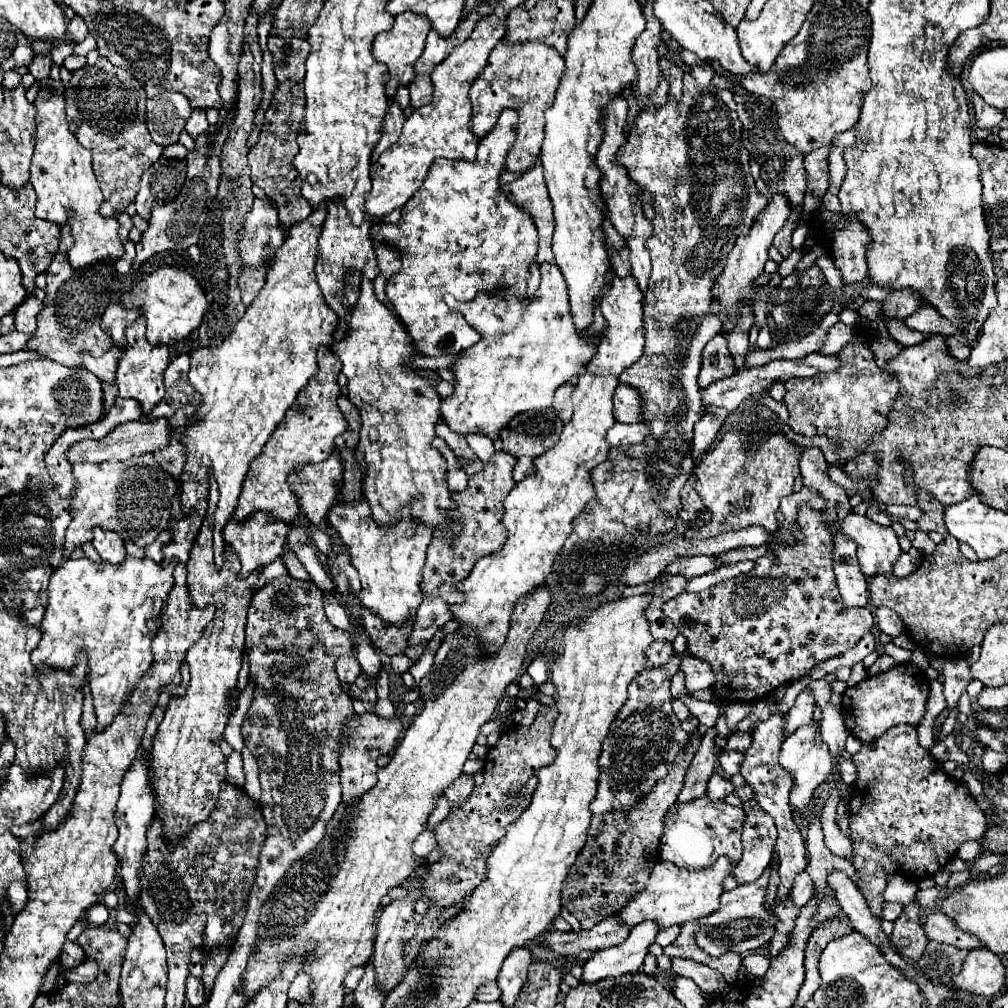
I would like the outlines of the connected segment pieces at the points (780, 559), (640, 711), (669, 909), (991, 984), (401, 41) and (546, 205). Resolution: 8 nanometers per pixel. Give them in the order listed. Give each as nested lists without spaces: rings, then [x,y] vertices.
[[[805,505],[797,515],[797,523],[803,537],[795,545],[801,547],[769,547],[767,553],[755,561],[751,573],[741,573],[701,593],[681,593],[661,607],[679,633],[687,637],[689,653],[697,659],[705,659],[713,667],[715,683],[711,693],[723,703],[749,703],[771,695],[779,685],[793,683],[807,675],[817,663],[855,647],[861,635],[873,627],[871,611],[861,607],[851,609],[841,603],[831,561],[833,539],[821,519],[821,511],[813,511]]]
[[[673,655],[669,663],[643,671],[629,685],[629,699],[611,723],[611,731],[603,741],[603,753],[599,759],[601,777],[591,805],[593,813],[631,809],[653,789],[653,783],[667,775],[671,763],[677,759],[677,753],[685,747],[687,733],[681,729],[679,719],[671,711],[673,695],[669,693],[671,677],[679,671],[679,663],[681,657]]]
[[[719,857],[711,867],[705,867],[701,871],[677,869],[673,863],[659,861],[651,871],[645,889],[633,893],[627,905],[621,907],[615,915],[627,927],[635,927],[643,921],[655,921],[659,929],[665,929],[669,925],[683,925],[691,919],[707,917],[719,907],[719,897],[723,893],[721,883],[727,875],[731,875],[731,871],[733,871],[733,863],[727,857]]]
[[[973,949],[965,957],[963,969],[955,975],[953,983],[969,993],[993,997],[1005,985],[1005,967],[989,949]]]
[[[405,11],[405,13],[395,17],[395,25],[393,25],[391,31],[381,33],[381,35],[375,37],[375,41],[373,41],[373,57],[387,67],[387,73],[389,73],[389,77],[387,77],[387,95],[389,97],[395,95],[399,85],[407,87],[413,81],[413,77],[415,77],[413,65],[423,53],[425,39],[427,39],[429,31],[431,31],[431,23],[429,23],[429,19],[425,19],[425,15]]]
[[[537,165],[529,171],[525,171],[517,181],[507,183],[501,187],[501,191],[505,191],[505,195],[509,195],[509,199],[523,207],[537,231],[539,231],[539,253],[535,263],[553,263],[553,251],[551,251],[551,235],[553,235],[553,205],[549,201],[547,195],[547,185],[543,179],[543,167]]]

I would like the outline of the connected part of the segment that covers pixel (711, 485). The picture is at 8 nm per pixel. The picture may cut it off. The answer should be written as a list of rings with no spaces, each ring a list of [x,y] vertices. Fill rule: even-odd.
[[[729,431],[719,447],[707,451],[697,465],[697,493],[703,499],[703,505],[711,511],[711,521],[707,527],[699,527],[687,531],[685,537],[713,537],[721,531],[739,531],[741,527],[761,525],[771,535],[775,535],[779,523],[775,519],[775,511],[779,509],[779,501],[785,495],[797,493],[803,487],[801,473],[797,467],[799,447],[791,445],[783,433],[775,435],[755,435],[755,453],[747,449],[743,441],[743,433]],[[745,497],[749,497],[749,505],[745,505]]]

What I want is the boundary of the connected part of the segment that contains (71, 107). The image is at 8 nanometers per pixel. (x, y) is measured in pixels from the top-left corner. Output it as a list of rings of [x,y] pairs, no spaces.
[[[99,57],[95,65],[85,65],[71,73],[71,81],[63,95],[67,101],[69,131],[75,133],[79,143],[93,155],[93,171],[103,191],[103,205],[99,211],[115,217],[135,201],[143,171],[163,153],[163,147],[157,145],[147,131],[145,89],[131,73]]]

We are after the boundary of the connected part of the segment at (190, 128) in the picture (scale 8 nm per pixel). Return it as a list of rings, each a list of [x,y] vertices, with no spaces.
[[[195,109],[193,115],[191,115],[191,119],[187,121],[187,127],[185,127],[187,133],[189,133],[193,139],[197,139],[197,135],[201,135],[201,133],[205,131],[205,127],[209,127],[207,117],[205,117],[205,111]]]

